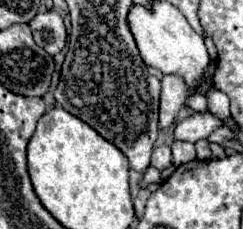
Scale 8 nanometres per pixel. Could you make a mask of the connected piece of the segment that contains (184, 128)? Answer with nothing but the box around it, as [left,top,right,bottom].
[174,111,224,143]

